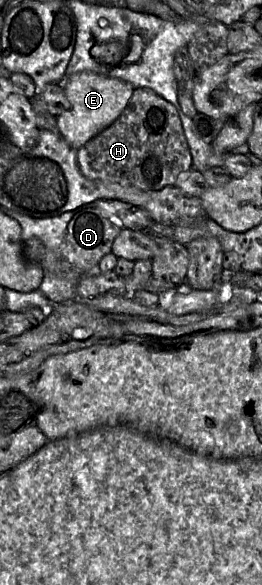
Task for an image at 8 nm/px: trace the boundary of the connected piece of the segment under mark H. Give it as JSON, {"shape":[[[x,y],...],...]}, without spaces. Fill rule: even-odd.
{"shape":[[[135,88],[120,116],[77,149],[77,164],[88,179],[157,191],[174,186],[182,172],[192,169],[192,156],[173,104],[149,88]]]}

